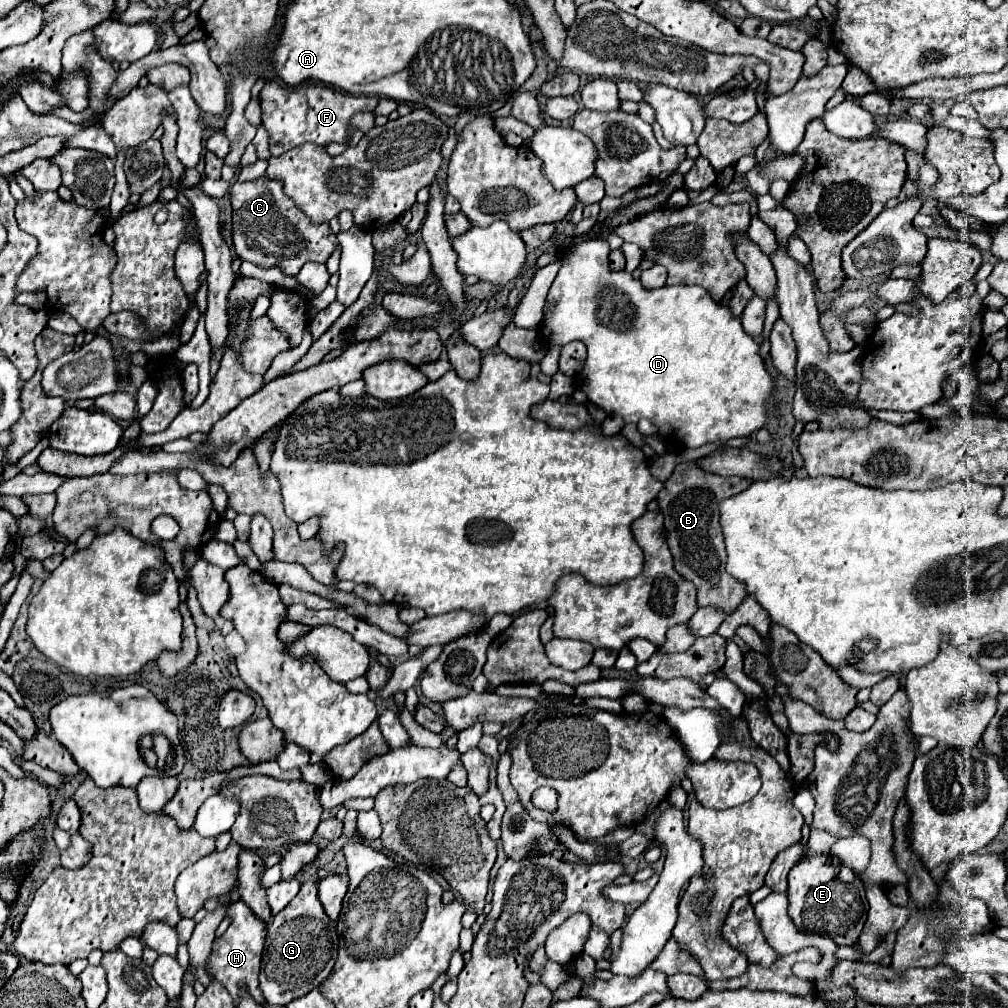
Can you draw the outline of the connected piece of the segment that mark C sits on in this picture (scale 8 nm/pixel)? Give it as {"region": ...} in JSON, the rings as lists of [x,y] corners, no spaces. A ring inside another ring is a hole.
{"region":[[[260,176],[250,182],[236,180],[230,188],[230,200],[234,210],[232,240],[236,256],[260,268],[278,266],[286,276],[296,276],[306,262],[324,262],[338,242],[328,222],[312,222],[294,204],[294,200],[284,194],[282,182],[268,176]]]}

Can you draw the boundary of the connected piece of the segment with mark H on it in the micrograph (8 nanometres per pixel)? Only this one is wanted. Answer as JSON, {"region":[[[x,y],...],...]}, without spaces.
{"region":[[[234,902],[228,908],[228,916],[232,918],[232,924],[228,930],[214,940],[210,958],[206,960],[206,972],[212,974],[216,980],[220,980],[226,990],[232,994],[234,1002],[238,1002],[238,990],[246,986],[250,994],[258,1000],[258,1004],[264,1004],[262,992],[258,988],[258,972],[260,972],[260,958],[262,958],[262,948],[264,948],[264,936],[266,936],[266,924],[258,922],[258,918],[252,916],[252,910],[242,902]]]}

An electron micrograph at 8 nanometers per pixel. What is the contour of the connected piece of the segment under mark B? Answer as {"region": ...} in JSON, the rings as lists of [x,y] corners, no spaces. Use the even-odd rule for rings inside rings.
{"region":[[[694,462],[678,464],[672,476],[664,482],[656,500],[664,514],[666,542],[674,556],[674,568],[680,576],[690,580],[698,590],[698,606],[722,608],[732,614],[744,602],[744,586],[726,572],[726,548],[720,528],[718,504],[734,494],[740,494],[750,486],[746,478],[722,478],[714,474],[702,474]]]}

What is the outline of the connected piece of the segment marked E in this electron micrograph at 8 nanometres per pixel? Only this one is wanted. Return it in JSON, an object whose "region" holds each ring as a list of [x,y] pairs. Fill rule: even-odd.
{"region":[[[814,854],[806,856],[788,874],[788,916],[802,932],[822,934],[832,938],[838,946],[854,946],[866,922],[864,884],[854,870],[840,864],[838,858]]]}

